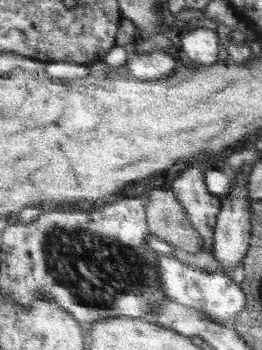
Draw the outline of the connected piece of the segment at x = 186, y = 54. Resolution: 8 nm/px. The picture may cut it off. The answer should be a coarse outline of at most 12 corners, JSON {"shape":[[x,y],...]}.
{"shape":[[194,29],[180,37],[180,57],[196,65],[218,61],[218,33]]}

